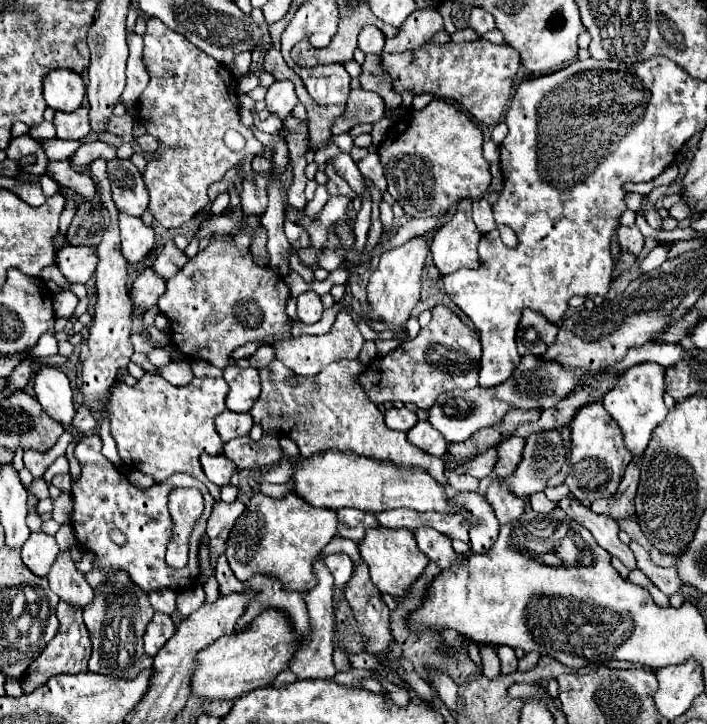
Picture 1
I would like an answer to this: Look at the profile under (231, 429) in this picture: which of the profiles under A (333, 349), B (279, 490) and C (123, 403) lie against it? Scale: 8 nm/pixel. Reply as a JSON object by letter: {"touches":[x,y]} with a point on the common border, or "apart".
{"A":"apart","B":"apart","C":{"touches":[216,428]}}

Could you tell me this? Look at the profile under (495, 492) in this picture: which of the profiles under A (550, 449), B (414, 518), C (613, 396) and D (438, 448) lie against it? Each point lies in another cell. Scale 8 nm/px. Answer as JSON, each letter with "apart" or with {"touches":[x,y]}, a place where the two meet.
{"A":{"touches":[510,491]},"B":{"touches":[494,511]},"C":"apart","D":"apart"}

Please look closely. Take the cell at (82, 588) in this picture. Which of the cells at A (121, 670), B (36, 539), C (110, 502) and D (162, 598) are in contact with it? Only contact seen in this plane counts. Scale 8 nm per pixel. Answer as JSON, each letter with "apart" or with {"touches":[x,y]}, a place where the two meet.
{"A":{"touches":[92,600]},"B":{"touches":[52,564]},"C":{"touches":[88,582]},"D":"apart"}

